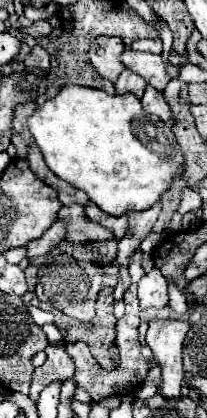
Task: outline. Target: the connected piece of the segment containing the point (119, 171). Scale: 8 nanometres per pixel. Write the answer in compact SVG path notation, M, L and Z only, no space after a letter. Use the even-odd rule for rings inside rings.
M68 85L54 99L48 99L30 119L30 133L40 147L46 165L66 183L84 191L102 211L122 217L128 211L146 211L172 187L174 177L184 173L184 155L172 127L142 109L134 95L108 95L102 89Z

